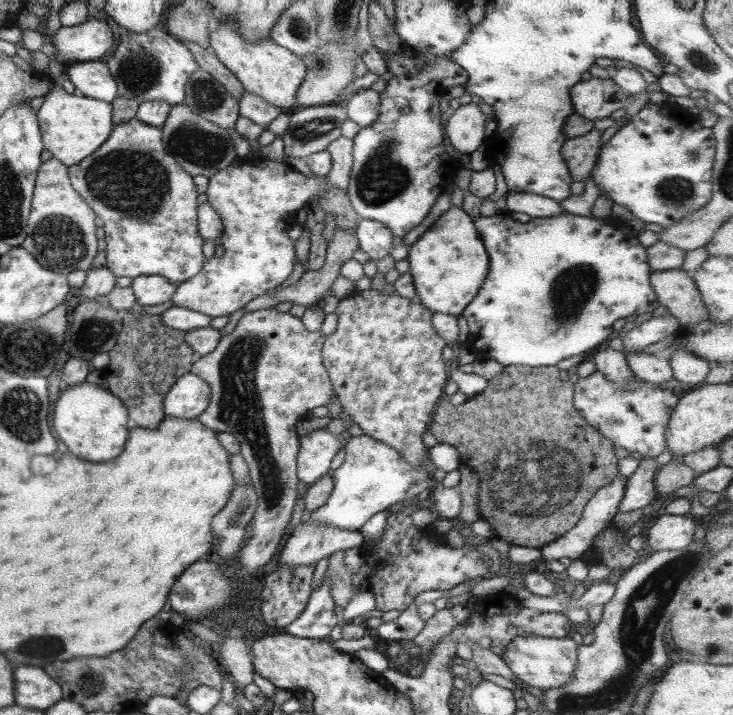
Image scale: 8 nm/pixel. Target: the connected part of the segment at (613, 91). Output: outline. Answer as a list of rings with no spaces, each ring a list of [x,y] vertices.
[[[592,77],[570,89],[574,113],[586,120],[597,121],[610,117],[610,114],[628,104],[627,92],[617,86],[614,80]]]

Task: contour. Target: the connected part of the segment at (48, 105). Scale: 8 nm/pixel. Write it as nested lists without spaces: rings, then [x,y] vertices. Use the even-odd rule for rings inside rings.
[[[61,82],[45,96],[37,110],[43,145],[67,167],[78,164],[82,159],[98,150],[111,135],[115,124],[112,118],[113,106],[95,98],[86,98],[78,93],[68,93]]]

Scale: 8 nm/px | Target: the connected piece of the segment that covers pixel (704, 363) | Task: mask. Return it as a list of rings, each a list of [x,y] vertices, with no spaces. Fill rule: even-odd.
[[[674,350],[669,360],[673,378],[678,382],[692,386],[704,385],[704,379],[710,374],[710,361],[686,350]]]

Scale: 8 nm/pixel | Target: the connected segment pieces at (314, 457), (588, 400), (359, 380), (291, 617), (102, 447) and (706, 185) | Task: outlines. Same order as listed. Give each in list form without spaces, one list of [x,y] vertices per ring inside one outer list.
[[[325,426],[299,437],[299,441],[297,475],[306,485],[311,485],[328,474],[332,458],[343,446],[340,445],[340,436],[332,434]]]
[[[594,371],[573,384],[573,403],[584,420],[605,436],[615,447],[628,452],[638,452],[643,457],[657,457],[665,451],[665,430],[679,398],[671,389],[658,388],[658,385],[640,380],[634,376],[633,387],[619,387]]]
[[[378,290],[356,291],[340,300],[335,314],[338,316],[336,331],[325,336],[322,348],[323,365],[326,367],[333,389],[342,403],[342,409],[350,414],[364,435],[375,438],[395,448],[411,465],[431,471],[428,448],[422,442],[422,434],[433,419],[434,410],[445,395],[448,374],[442,358],[444,341],[434,331],[432,316],[419,301],[404,298],[395,292]]]
[[[315,564],[282,565],[265,578],[262,618],[268,626],[285,628],[304,612],[312,590]]]
[[[84,381],[74,386],[68,386],[66,390],[61,391],[56,406],[58,408],[54,408],[54,420],[52,420],[52,424],[54,425],[56,434],[58,434],[58,438],[69,448],[68,452],[82,460],[93,463],[108,462],[119,454],[122,454],[129,437],[131,425],[126,406],[110,390],[101,384],[90,384],[90,382]]]
[[[649,102],[603,145],[600,161],[591,176],[612,202],[626,206],[636,218],[650,224],[660,224],[666,229],[710,202],[715,146],[712,129],[702,126],[698,116],[692,116],[677,104]]]

